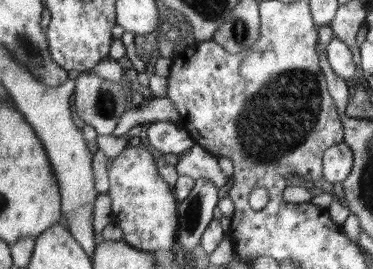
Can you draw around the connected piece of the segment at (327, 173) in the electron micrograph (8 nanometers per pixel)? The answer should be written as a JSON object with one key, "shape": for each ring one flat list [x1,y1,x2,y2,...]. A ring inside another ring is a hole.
{"shape":[[342,141,323,153,323,178,330,183,343,182,353,168,352,149]]}

